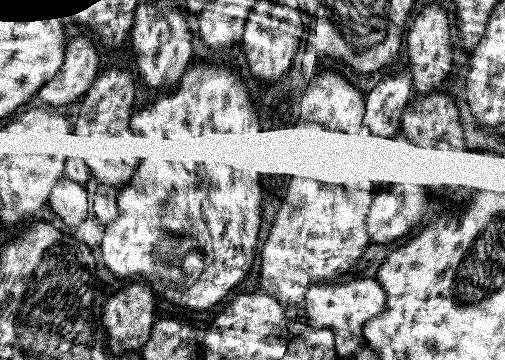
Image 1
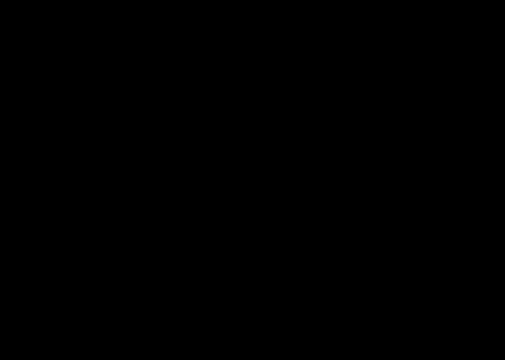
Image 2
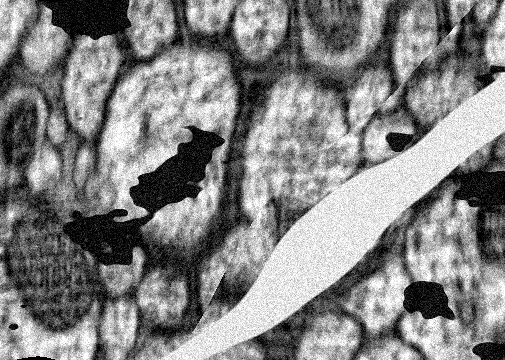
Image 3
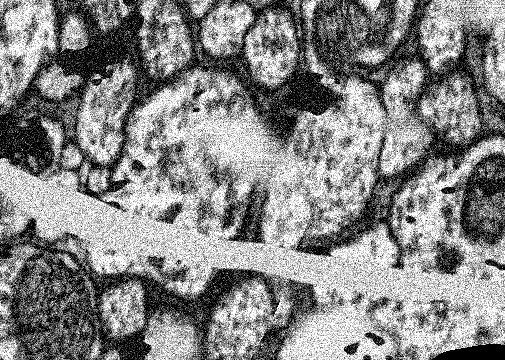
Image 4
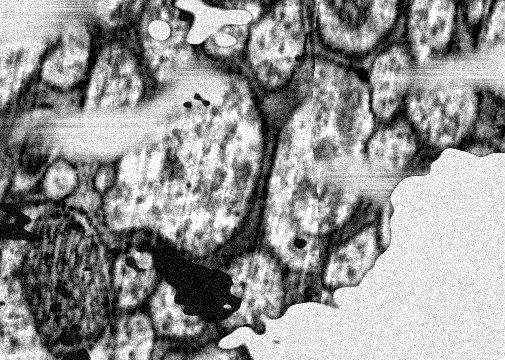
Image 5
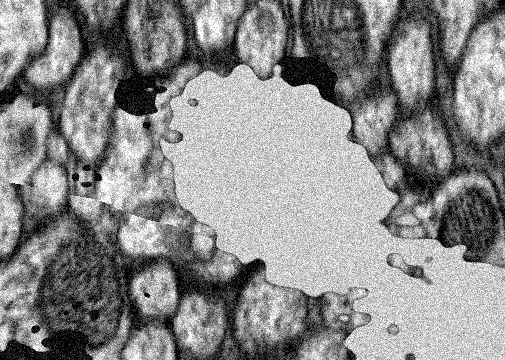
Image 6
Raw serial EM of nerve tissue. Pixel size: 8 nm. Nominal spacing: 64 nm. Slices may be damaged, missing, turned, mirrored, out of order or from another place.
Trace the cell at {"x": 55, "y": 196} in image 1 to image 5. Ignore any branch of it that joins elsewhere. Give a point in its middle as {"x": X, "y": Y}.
{"x": 60, "y": 181}

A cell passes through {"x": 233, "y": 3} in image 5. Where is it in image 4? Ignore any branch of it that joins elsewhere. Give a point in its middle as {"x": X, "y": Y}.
{"x": 222, "y": 32}

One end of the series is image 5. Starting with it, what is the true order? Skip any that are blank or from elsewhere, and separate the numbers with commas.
5, 3, 4, 6, 1

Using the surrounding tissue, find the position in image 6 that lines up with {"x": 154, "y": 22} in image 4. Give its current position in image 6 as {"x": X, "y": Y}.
{"x": 147, "y": 11}

